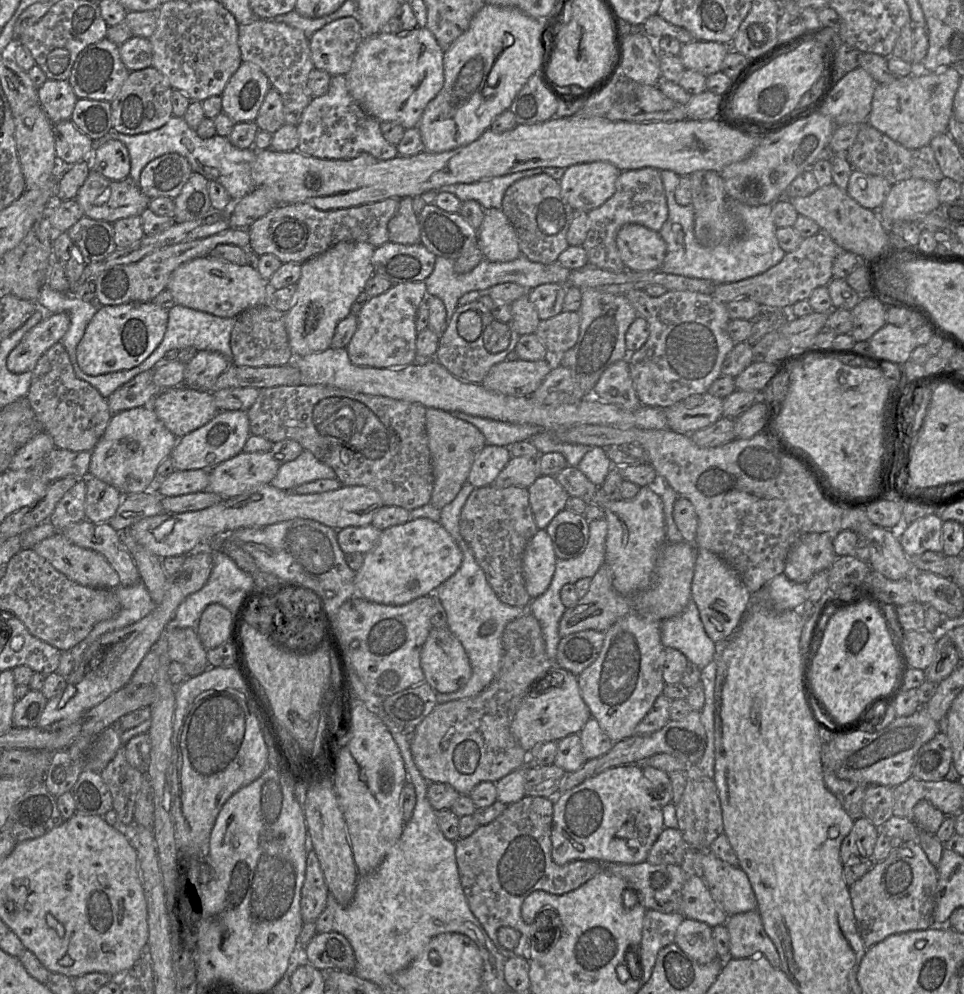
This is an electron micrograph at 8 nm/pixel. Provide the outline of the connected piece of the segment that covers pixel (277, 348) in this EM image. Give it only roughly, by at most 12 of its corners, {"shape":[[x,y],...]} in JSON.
{"shape":[[262,305],[235,317],[232,363],[293,360],[285,313]]}

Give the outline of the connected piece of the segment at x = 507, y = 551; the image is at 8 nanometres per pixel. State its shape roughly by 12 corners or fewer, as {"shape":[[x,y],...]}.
{"shape":[[475,488],[459,529],[499,600],[528,606],[528,489]]}

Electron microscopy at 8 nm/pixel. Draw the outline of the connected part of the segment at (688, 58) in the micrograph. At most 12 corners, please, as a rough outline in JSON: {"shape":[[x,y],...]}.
{"shape":[[694,40],[681,45],[685,69],[721,71],[729,44]]}

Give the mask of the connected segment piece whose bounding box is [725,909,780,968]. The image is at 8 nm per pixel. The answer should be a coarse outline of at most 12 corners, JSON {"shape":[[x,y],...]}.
{"shape":[[757,909],[728,915],[732,958],[764,955],[780,968],[779,954]]}

